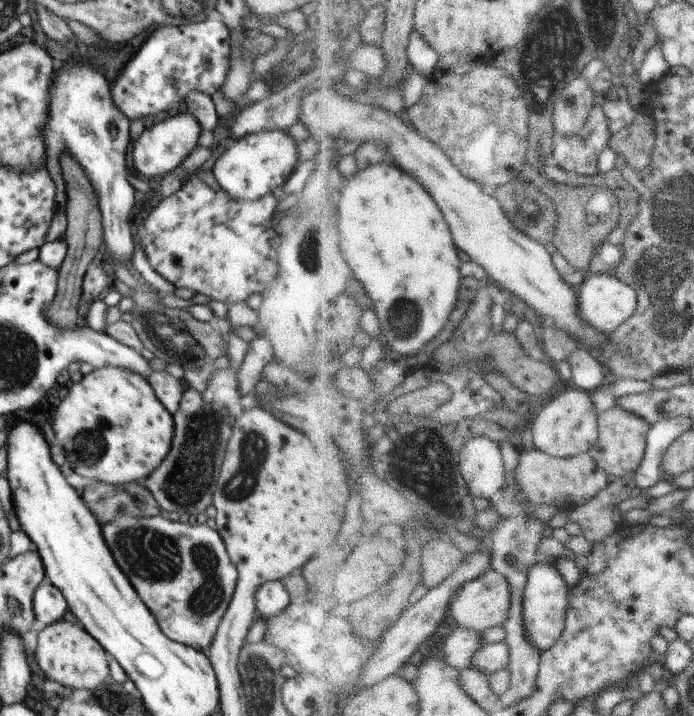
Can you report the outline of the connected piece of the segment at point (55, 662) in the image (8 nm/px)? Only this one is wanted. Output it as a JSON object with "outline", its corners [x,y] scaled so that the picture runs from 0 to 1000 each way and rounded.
{"outline":[[[94,866],[75,870],[55,884],[50,920],[71,953],[84,953],[98,964],[135,964],[159,944],[157,923],[147,901],[118,874]]]}

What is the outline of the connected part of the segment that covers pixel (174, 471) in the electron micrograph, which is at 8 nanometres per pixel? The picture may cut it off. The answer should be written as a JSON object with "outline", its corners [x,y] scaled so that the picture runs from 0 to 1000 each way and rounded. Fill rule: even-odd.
{"outline":[[[268,542],[256,573],[248,580],[251,606],[245,631],[207,670],[207,679],[220,690],[229,708],[254,715],[265,726],[278,726],[307,704],[307,690],[324,631],[336,602],[337,585],[326,571],[308,574],[294,561],[291,549]]]}

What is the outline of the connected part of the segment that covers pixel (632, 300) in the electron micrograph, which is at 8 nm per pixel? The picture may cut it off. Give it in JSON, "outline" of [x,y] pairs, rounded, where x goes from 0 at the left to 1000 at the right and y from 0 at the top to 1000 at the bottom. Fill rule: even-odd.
{"outline":[[[883,380],[870,381],[846,390],[844,397],[836,402],[837,434],[852,454],[872,465],[888,464],[898,453],[902,453],[916,439],[922,427],[922,411],[919,404],[905,397]]]}

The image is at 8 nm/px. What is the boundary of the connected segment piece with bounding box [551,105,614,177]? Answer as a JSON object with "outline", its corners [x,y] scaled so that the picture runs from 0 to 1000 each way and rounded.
{"outline":[[[857,147],[847,163],[844,176],[833,187],[804,193],[794,225],[816,239],[829,243],[846,247],[860,247],[867,243],[863,226],[870,211],[879,205],[885,189],[878,168],[879,163],[872,155],[872,148]]]}

